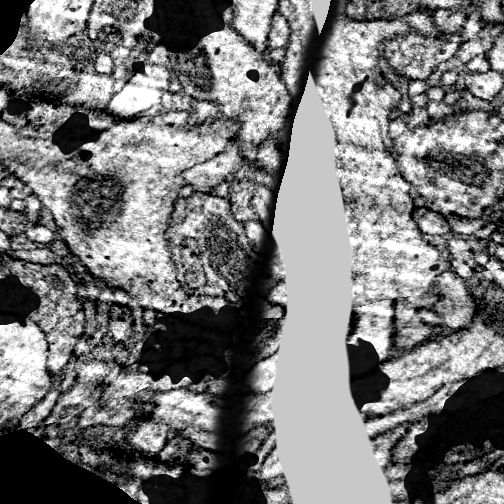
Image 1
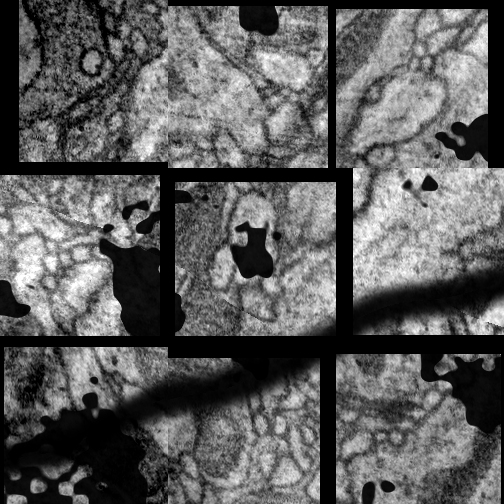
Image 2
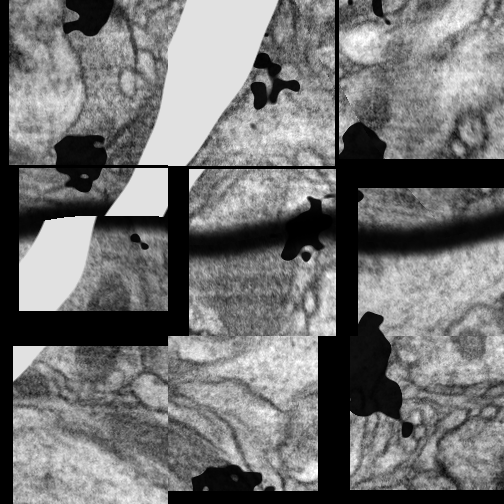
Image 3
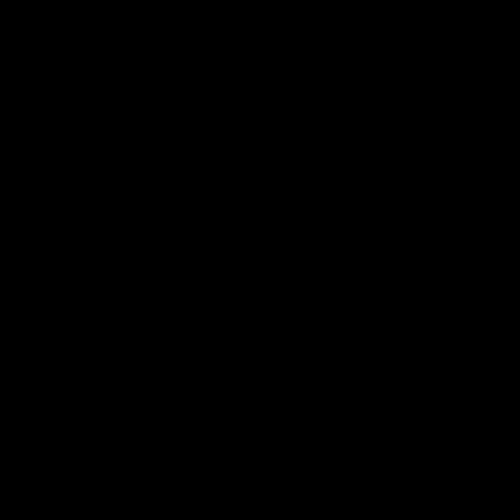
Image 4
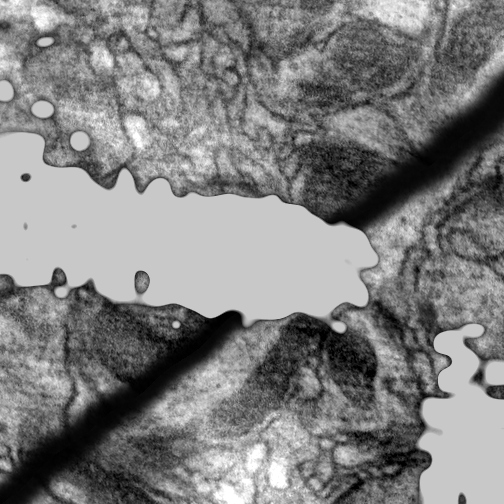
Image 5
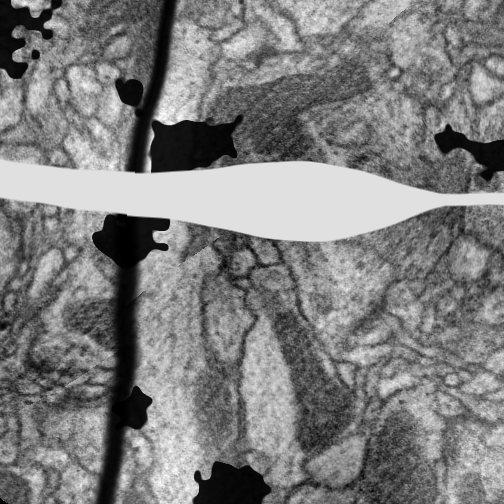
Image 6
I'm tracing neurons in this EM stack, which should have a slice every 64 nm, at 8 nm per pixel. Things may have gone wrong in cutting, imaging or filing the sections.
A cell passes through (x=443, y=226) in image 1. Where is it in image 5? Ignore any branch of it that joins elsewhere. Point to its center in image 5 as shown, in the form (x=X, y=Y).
(x=308, y=386)

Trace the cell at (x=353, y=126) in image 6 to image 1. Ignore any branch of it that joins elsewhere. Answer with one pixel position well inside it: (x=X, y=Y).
(x=135, y=164)

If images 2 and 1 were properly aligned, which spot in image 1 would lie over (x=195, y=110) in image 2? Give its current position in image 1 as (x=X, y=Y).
(x=138, y=189)

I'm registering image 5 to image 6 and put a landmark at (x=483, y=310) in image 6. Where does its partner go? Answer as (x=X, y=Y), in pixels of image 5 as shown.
(x=156, y=96)

